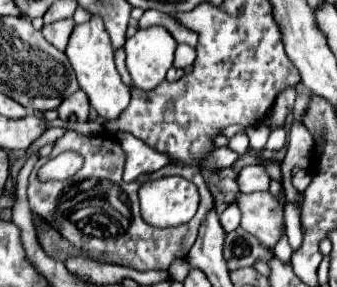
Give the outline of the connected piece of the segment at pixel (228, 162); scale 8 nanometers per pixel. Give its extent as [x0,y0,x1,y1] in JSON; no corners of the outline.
[201,147,237,169]

